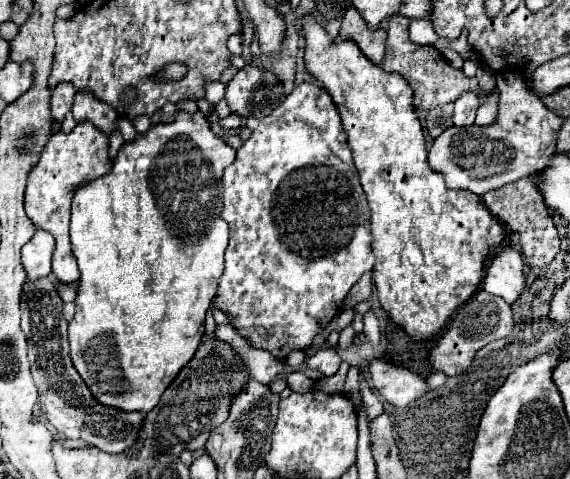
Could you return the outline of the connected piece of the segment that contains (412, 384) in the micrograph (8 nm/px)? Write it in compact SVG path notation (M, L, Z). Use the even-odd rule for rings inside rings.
M374 359L368 371L372 377L372 387L396 407L406 407L428 391L428 381L404 367Z

